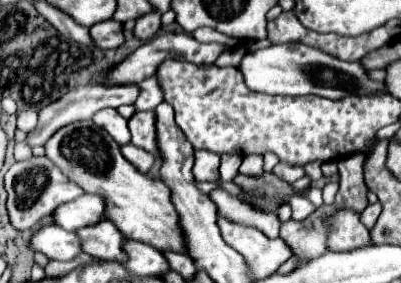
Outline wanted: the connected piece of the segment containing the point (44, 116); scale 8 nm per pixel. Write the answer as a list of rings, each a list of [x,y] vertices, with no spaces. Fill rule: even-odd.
[[[89,83],[89,85],[79,85],[73,87],[69,93],[65,93],[61,99],[45,105],[39,109],[39,123],[37,127],[27,135],[27,143],[31,147],[35,145],[45,145],[45,141],[61,127],[75,123],[75,121],[83,121],[83,119],[91,119],[93,113],[97,113],[99,109],[105,107],[113,107],[117,109],[119,105],[133,105],[135,99],[139,95],[139,87],[137,85],[119,85],[119,87],[107,87],[107,85],[97,85],[97,83]]]

